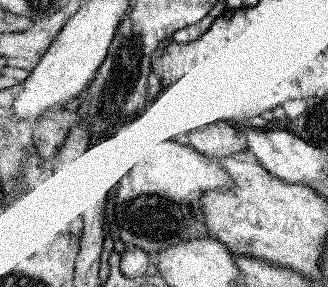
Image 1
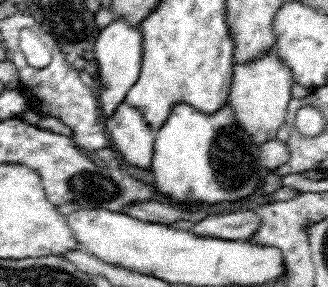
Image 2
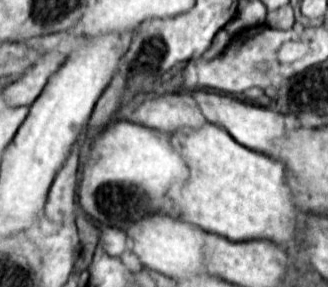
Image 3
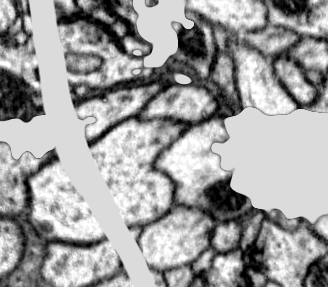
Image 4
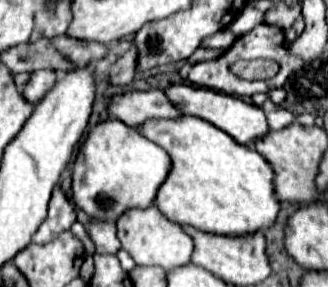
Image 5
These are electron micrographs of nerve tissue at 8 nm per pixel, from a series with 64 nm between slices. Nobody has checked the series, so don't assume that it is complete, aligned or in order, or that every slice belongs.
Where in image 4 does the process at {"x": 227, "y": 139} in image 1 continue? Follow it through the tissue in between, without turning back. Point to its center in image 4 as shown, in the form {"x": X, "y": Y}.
{"x": 190, "y": 105}

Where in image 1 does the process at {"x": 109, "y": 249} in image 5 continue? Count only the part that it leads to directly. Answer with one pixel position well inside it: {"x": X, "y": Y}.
{"x": 135, "y": 263}

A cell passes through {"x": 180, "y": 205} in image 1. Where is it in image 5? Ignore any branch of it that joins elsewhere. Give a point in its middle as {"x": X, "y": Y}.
{"x": 118, "y": 170}

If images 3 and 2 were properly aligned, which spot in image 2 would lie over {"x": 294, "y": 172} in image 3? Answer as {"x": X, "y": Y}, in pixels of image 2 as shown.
{"x": 149, "y": 11}

